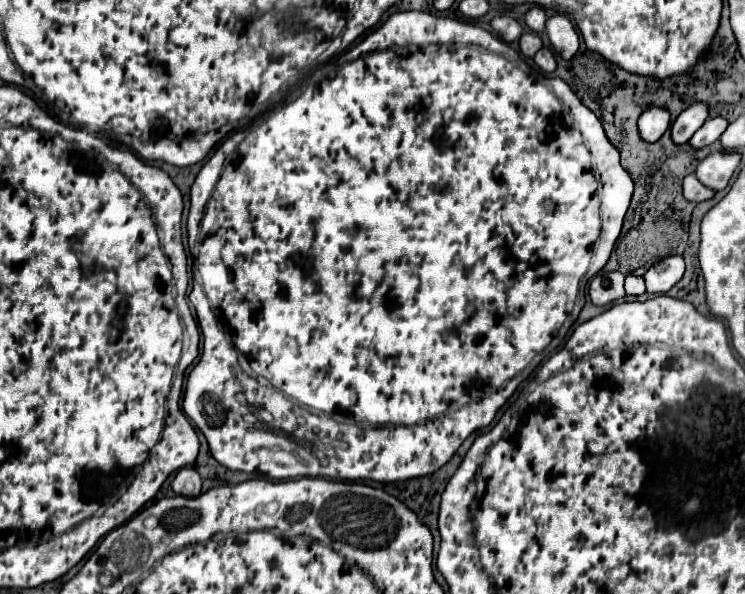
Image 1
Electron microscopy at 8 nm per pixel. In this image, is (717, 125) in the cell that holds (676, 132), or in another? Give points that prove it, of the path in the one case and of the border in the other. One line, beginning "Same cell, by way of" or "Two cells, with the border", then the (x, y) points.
Two cells, with the border (689, 142), (695, 131), (698, 131), (699, 127), (710, 118)

